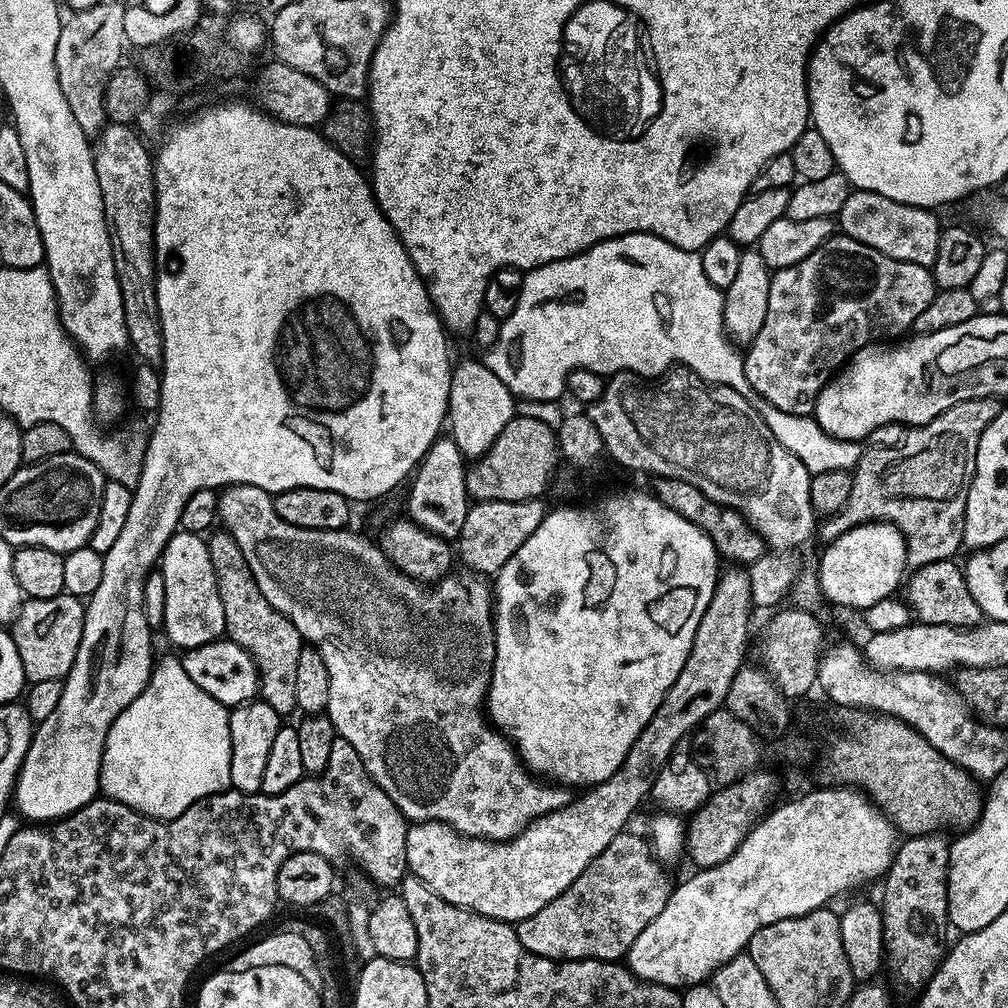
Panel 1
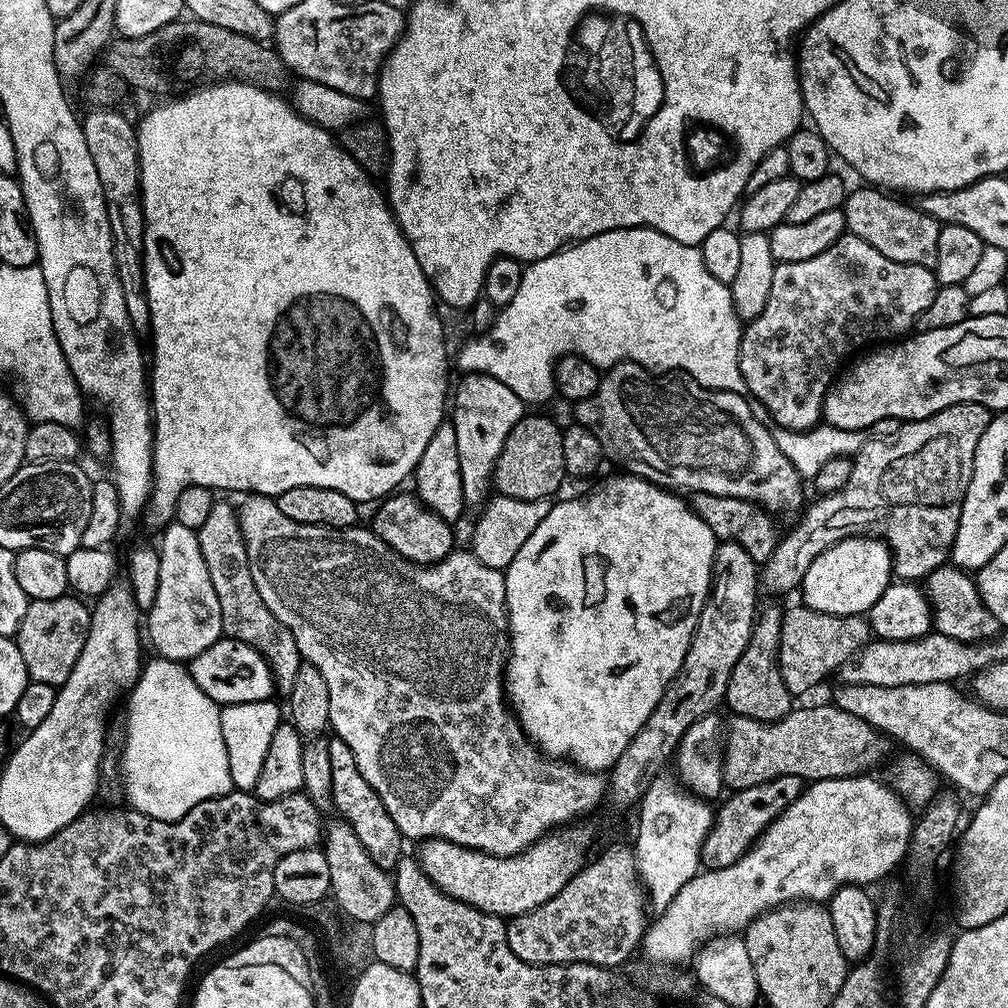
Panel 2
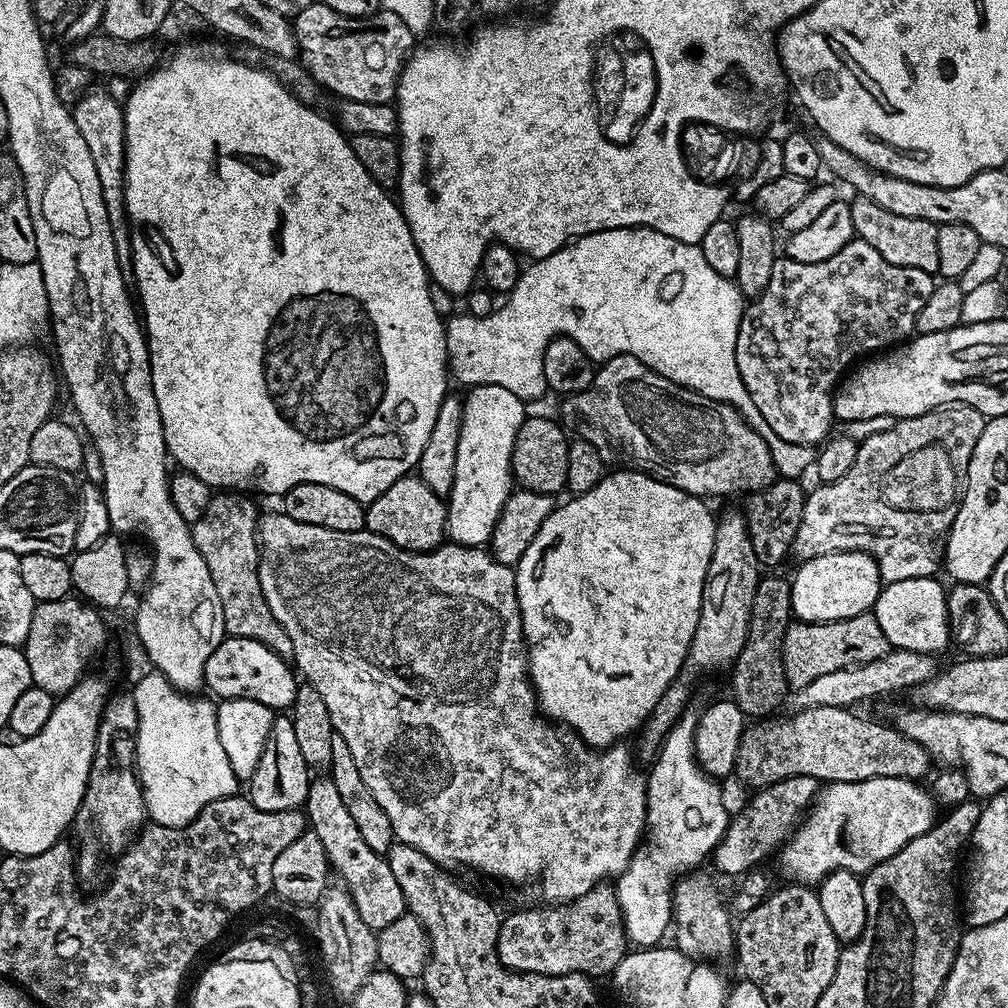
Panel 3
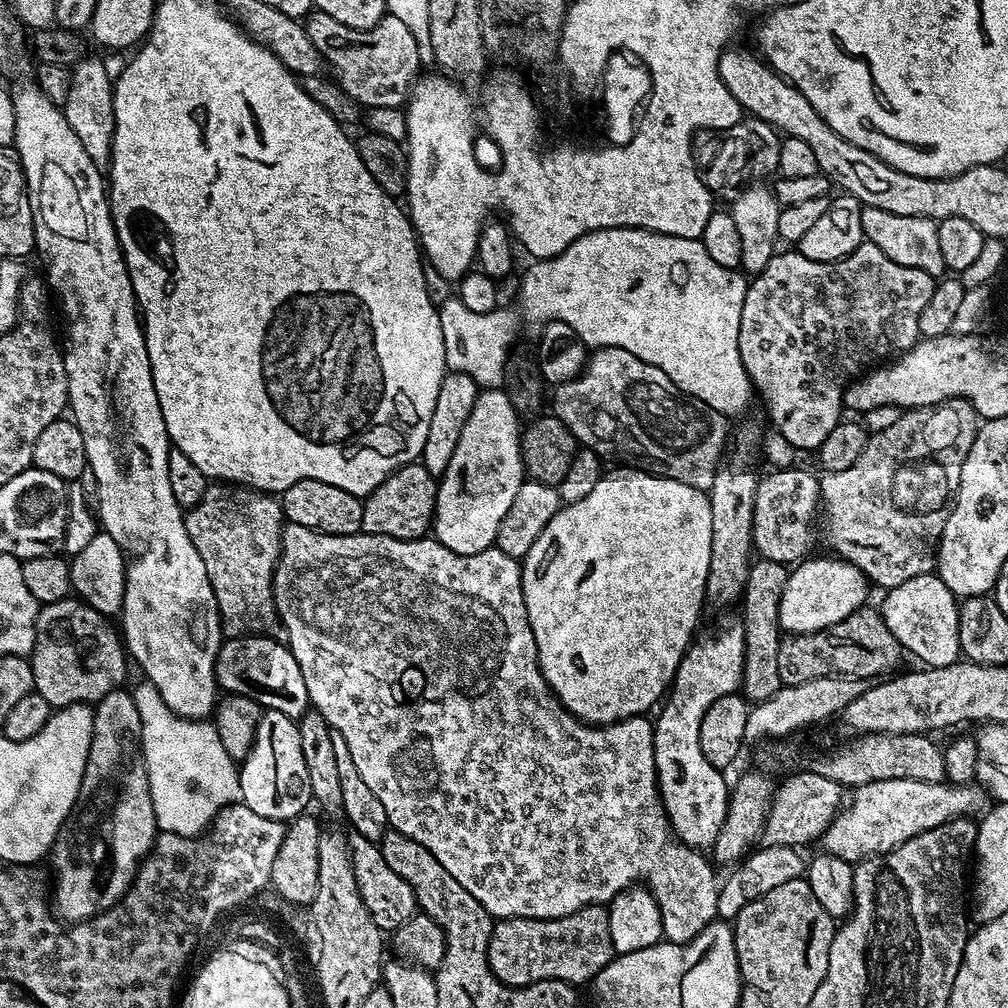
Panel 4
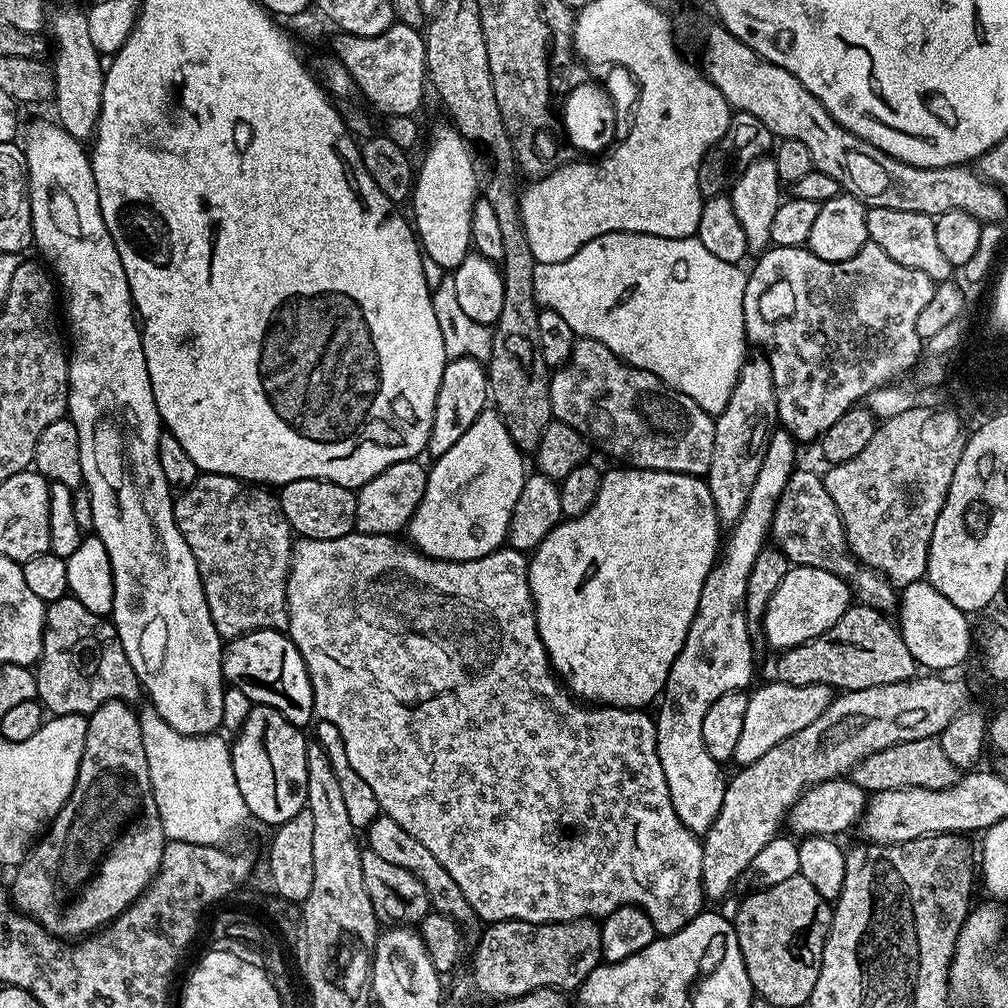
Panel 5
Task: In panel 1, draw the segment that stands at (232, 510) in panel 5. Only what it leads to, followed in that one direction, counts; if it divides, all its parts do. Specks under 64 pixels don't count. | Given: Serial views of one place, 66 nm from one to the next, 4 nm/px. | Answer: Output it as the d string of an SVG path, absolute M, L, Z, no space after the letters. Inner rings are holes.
M216 530L207 537L210 550L210 562L214 566L214 578L218 582L218 594L222 598L222 614L224 615L224 631L227 639L232 640L242 650L246 650L256 662L256 668L260 671L259 699L268 703L282 718L288 718L291 712L297 711L295 695L297 693L297 665L302 641L294 622L283 616L270 602L266 602L266 594L258 590L258 582L246 562L246 554L238 550L238 542L229 532Z

